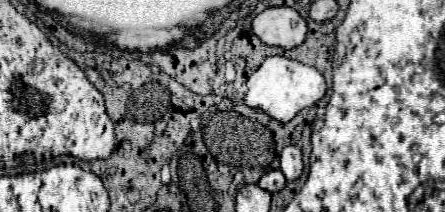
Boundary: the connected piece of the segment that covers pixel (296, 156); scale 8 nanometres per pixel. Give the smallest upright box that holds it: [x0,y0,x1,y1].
[280,145,304,181]

